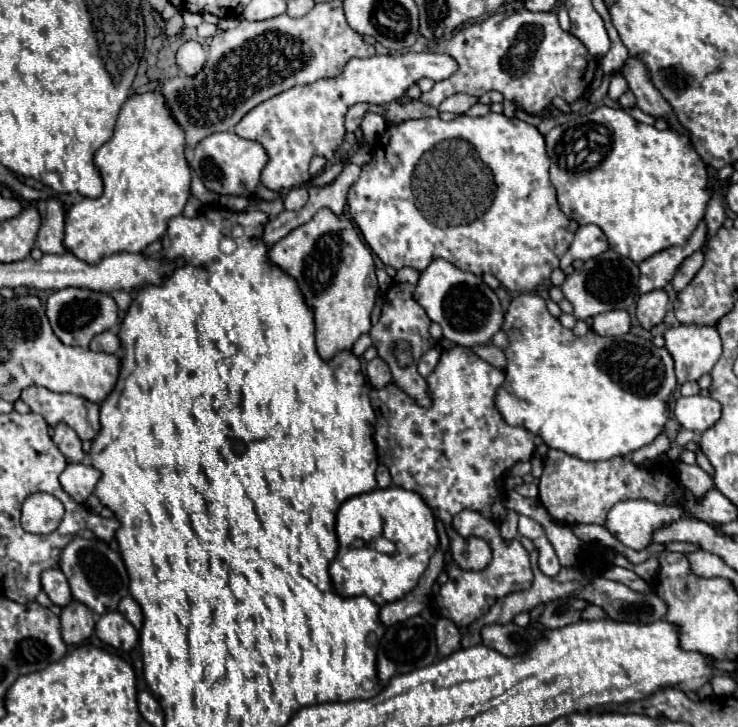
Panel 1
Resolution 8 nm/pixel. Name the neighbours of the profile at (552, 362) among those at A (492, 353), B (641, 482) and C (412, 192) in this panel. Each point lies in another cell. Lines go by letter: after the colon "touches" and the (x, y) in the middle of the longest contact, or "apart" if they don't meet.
A: touches (506, 359)
B: touches (587, 460)
C: touches (523, 292)

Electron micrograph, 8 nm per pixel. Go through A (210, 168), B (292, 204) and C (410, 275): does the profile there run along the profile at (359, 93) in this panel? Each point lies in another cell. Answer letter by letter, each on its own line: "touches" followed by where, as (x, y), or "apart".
A: touches (263, 148)
B: touches (293, 187)
C: apart

